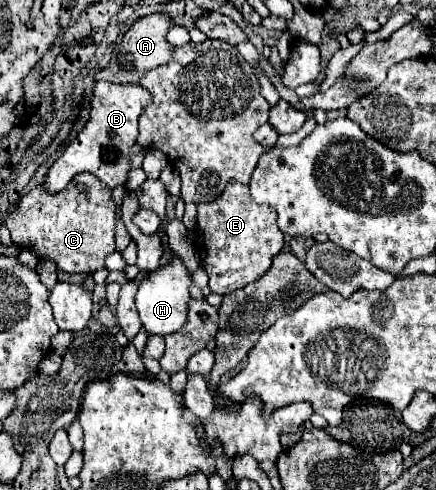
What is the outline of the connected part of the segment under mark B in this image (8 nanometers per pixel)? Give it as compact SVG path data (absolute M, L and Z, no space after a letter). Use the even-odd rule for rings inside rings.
M98 81L94 85L90 99L90 117L84 129L76 135L76 139L62 151L62 155L48 169L44 189L50 193L58 193L70 183L74 175L84 171L94 173L110 189L118 185L126 185L130 171L128 157L138 135L138 115L144 111L148 103L150 103L150 93L140 85L116 85L116 83Z

